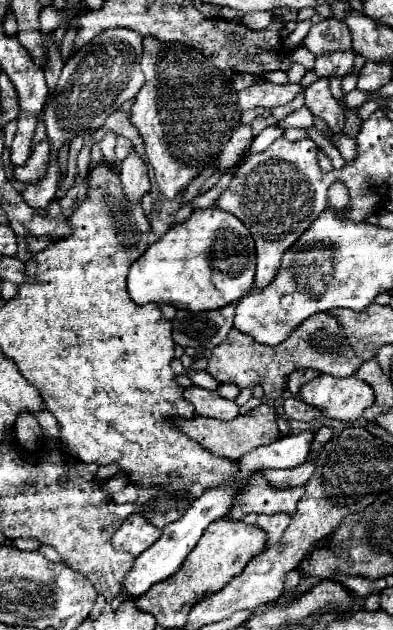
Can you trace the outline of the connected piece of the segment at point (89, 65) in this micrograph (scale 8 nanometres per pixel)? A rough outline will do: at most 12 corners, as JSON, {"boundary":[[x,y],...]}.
{"boundary":[[112,29],[64,65],[44,125],[46,177],[22,191],[56,199],[56,153],[104,125],[144,85],[142,35]]}

